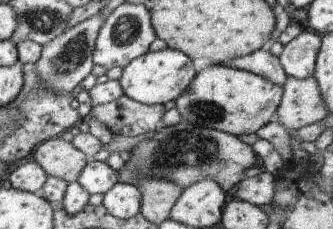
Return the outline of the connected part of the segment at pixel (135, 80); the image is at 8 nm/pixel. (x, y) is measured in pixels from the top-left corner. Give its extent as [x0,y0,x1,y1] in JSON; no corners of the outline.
[118,48,196,105]

